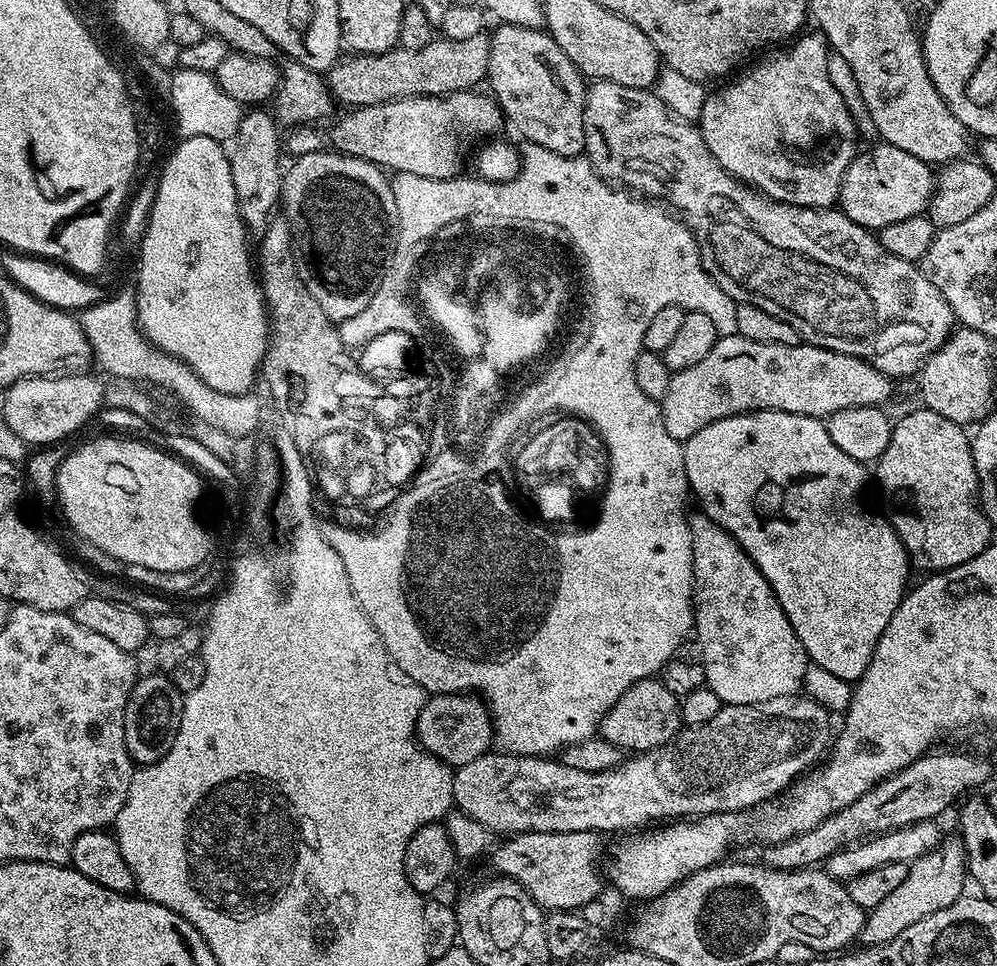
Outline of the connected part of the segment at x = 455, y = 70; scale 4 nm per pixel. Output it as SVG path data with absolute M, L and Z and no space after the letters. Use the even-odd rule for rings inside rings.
M487 31L474 34L463 42L454 42L443 38L433 38L429 44L422 46L422 50L406 50L402 47L394 47L389 52L382 54L355 54L335 61L336 64L329 72L326 72L326 83L332 94L333 101L340 100L344 106L365 108L391 100L401 100L407 96L450 96L453 92L462 92L475 89L485 83L488 67L490 66L490 36Z

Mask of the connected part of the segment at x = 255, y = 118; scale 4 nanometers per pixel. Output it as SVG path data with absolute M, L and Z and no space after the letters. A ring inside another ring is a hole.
M256 106L241 115L240 125L230 144L228 158L240 217L245 228L252 234L263 233L264 227L271 222L282 200L282 132L280 136L281 129L275 115L266 109L264 106Z

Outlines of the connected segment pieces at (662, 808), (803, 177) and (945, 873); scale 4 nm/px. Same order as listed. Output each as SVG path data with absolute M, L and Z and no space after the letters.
M803 694L774 698L761 704L725 704L710 722L681 727L669 744L629 755L605 772L574 770L556 758L514 756L503 750L490 750L453 771L454 804L459 811L470 814L474 822L482 822L482 826L497 834L607 834L628 832L631 828L642 827L647 820L664 820L667 816L699 818L715 812L748 812L779 797L793 780L809 771L825 755L834 732L834 724L832 728L828 720L831 720L830 713Z
M819 30L811 31L812 32L805 31L799 38L793 39L790 46L780 46L775 50L769 51L772 53L770 53L769 56L762 57L749 72L741 71L739 73L739 76L741 75L740 80L734 81L733 84L726 85L725 88L718 89L717 92L710 93L709 96L707 93L707 95L703 97L700 105L698 127L702 138L706 142L706 146L710 150L710 154L714 154L716 161L718 161L735 180L743 180L748 187L754 188L757 192L762 192L772 200L777 200L783 204L793 204L794 206L802 206L803 208L831 208L839 201L842 178L846 174L846 170L850 166L852 159L858 155L858 147L856 148L858 133L856 123L852 121L852 115L846 106L846 102L842 98L842 94L838 94L838 90L834 90L834 86L828 77L828 58L830 55L828 40L824 37L823 32Z
M941 839L937 848L912 861L906 870L906 878L902 878L900 885L867 913L858 937L859 943L864 946L888 944L894 938L898 938L902 930L914 926L914 922L922 922L922 918L930 918L930 914L946 910L950 902L965 895L964 880L966 884L966 857L963 843L959 839Z

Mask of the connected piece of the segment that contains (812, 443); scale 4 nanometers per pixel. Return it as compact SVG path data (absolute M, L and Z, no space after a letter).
M743 412L741 416L727 416L718 422L710 422L698 434L683 441L684 461L686 462L686 478L693 497L700 499L703 515L709 516L719 528L726 529L742 546L742 550L752 559L754 566L770 582L786 618L790 618L790 626L794 626L794 634L798 634L798 642L806 650L811 663L822 666L822 670L830 670L830 674L849 682L859 680L866 670L870 658L874 654L874 646L878 646L878 638L882 638L882 630L886 630L886 622L898 610L904 593L909 587L908 568L910 561L908 551L902 546L898 534L883 515L871 516L860 505L860 495L864 492L864 483L868 476L864 473L865 465L861 461L850 458L843 450L838 450L830 438L827 427L815 416L790 414L789 412Z

